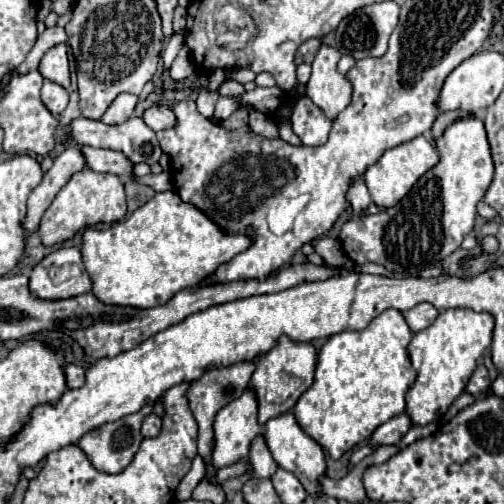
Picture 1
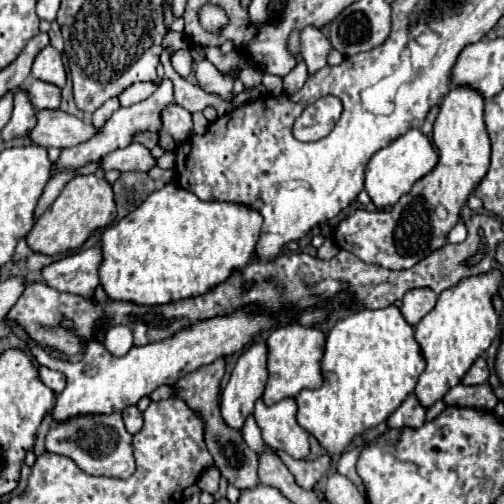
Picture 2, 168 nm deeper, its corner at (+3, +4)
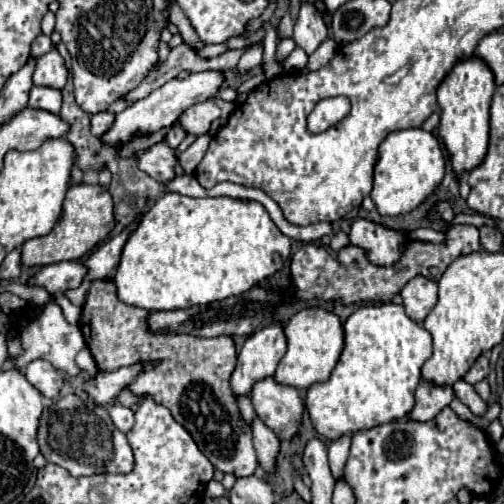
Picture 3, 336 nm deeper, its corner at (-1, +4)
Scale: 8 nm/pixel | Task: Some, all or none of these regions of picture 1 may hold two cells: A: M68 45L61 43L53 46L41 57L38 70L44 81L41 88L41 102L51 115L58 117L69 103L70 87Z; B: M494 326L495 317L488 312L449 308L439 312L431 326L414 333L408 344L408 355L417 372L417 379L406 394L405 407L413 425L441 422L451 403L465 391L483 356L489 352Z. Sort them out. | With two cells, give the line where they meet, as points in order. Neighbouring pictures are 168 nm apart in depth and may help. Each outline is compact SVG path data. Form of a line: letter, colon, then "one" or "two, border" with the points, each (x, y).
A: two, border (44, 79), (50, 79), (67, 89)
B: one

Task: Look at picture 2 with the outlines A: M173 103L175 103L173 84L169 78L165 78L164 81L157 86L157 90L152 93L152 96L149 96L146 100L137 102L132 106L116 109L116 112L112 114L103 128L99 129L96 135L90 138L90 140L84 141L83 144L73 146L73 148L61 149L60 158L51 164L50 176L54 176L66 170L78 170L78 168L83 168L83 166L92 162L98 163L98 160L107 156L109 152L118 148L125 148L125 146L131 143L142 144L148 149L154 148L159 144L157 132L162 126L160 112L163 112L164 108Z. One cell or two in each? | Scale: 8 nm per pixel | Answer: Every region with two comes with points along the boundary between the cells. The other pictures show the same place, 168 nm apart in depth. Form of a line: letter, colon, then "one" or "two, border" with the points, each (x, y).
A: two, border (156, 133), (149, 130), (138, 131), (132, 137), (133, 142)

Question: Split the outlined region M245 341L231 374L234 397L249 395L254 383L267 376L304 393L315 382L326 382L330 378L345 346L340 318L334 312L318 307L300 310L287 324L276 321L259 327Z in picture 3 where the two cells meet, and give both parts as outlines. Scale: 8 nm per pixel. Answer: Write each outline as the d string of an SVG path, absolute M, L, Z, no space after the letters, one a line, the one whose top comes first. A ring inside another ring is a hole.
M304 308L290 318L284 330L287 350L273 375L285 386L293 386L304 393L315 382L326 382L344 349L344 328L340 318L324 308Z
M272 322L259 327L245 340L237 354L234 373L231 374L231 390L234 397L250 394L257 380L273 376L287 350L285 324Z

